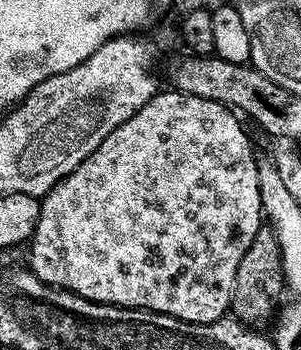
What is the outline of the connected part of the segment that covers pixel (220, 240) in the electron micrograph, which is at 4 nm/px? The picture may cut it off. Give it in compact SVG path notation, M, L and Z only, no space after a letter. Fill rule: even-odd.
M156 91L155 97L145 102L145 106L141 106L141 110L133 114L133 118L121 122L121 126L117 126L113 134L109 134L109 138L105 138L105 142L101 142L101 146L97 146L97 150L93 150L93 154L89 154L89 158L85 158L81 166L77 166L77 170L57 182L57 186L50 188L46 196L42 197L35 233L29 241L29 271L53 288L64 288L98 304L115 304L119 308L146 308L148 312L169 314L190 324L212 324L228 315L231 295L235 289L237 266L241 266L241 254L249 250L253 234L257 234L265 220L259 189L260 161L255 160L251 140L247 137L242 122L238 120L240 117L228 105L184 92L166 91Z

